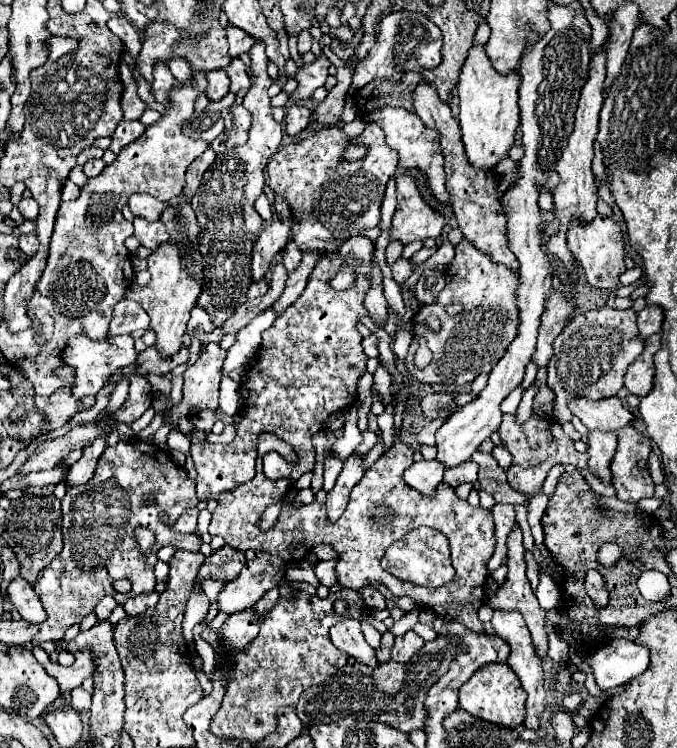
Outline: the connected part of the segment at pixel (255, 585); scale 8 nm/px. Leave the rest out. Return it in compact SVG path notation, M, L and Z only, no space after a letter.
M247 551L245 565L237 579L229 581L219 593L219 611L237 613L253 607L269 589L277 587L285 575L285 563L277 555Z

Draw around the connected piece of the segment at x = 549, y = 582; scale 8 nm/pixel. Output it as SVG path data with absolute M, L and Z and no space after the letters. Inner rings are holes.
M537 571L537 573L539 573L539 587L537 587L535 595L543 609L551 609L553 603L559 601L559 589L549 575L545 575L543 571Z

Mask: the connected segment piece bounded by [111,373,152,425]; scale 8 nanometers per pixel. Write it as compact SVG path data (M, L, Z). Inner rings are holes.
M135 373L129 375L129 381L131 381L131 387L129 387L127 405L123 405L111 413L111 419L127 423L127 425L131 425L135 419L139 419L152 404L151 383L143 375L135 375Z

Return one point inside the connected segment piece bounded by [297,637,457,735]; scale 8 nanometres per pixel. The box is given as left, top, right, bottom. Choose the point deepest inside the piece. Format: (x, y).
(393, 693)

